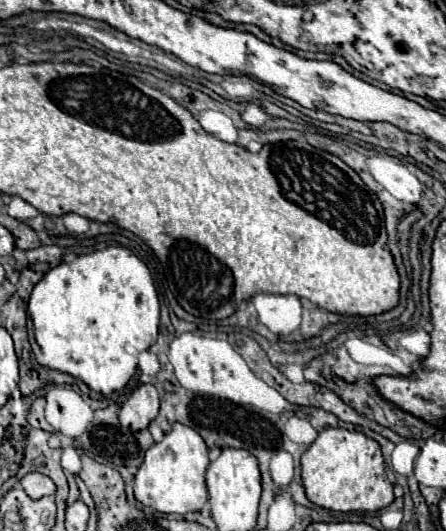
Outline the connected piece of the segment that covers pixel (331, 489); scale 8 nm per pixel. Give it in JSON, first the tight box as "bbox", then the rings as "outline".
{"bbox":[301,428,393,512],"outline":[[[323,428],[301,456],[301,478],[307,498],[335,512],[377,512],[393,502],[393,484],[385,474],[385,460],[375,440],[363,432]]]}

